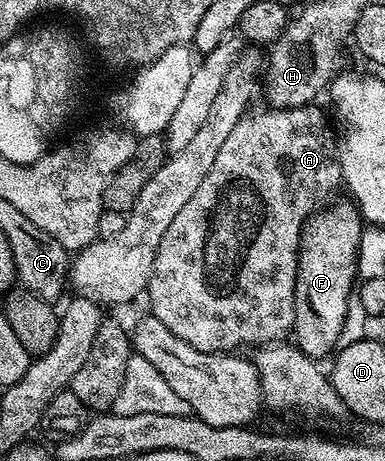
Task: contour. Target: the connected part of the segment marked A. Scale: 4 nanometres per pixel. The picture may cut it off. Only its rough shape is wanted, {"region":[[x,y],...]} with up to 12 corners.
{"region":[[319,106],[249,110],[146,298],[232,353],[293,334],[300,235],[341,190]]}

